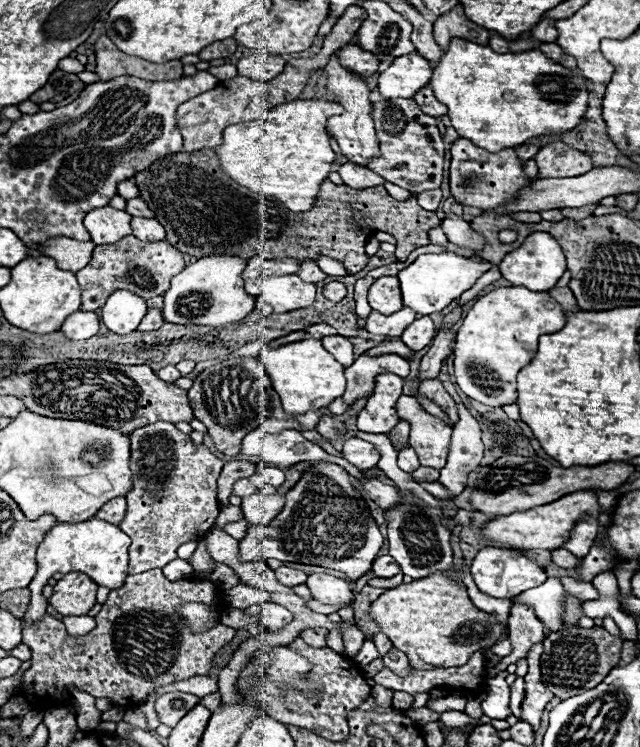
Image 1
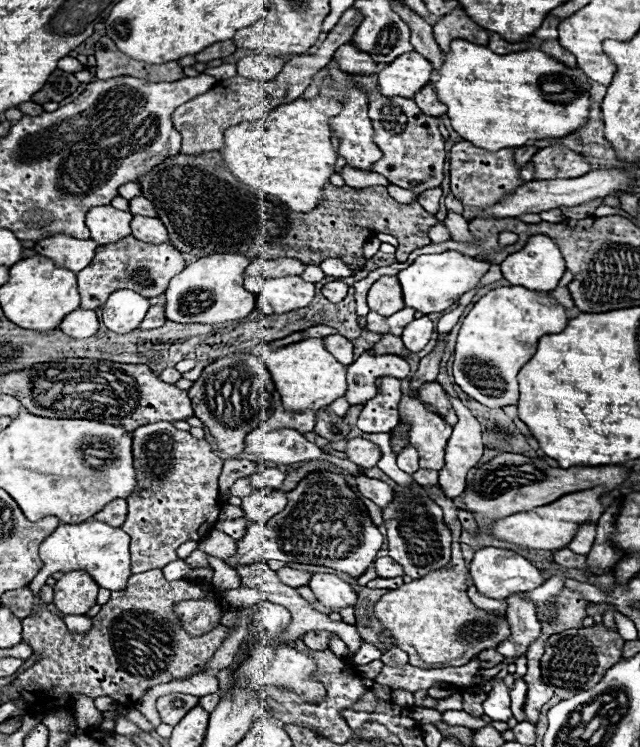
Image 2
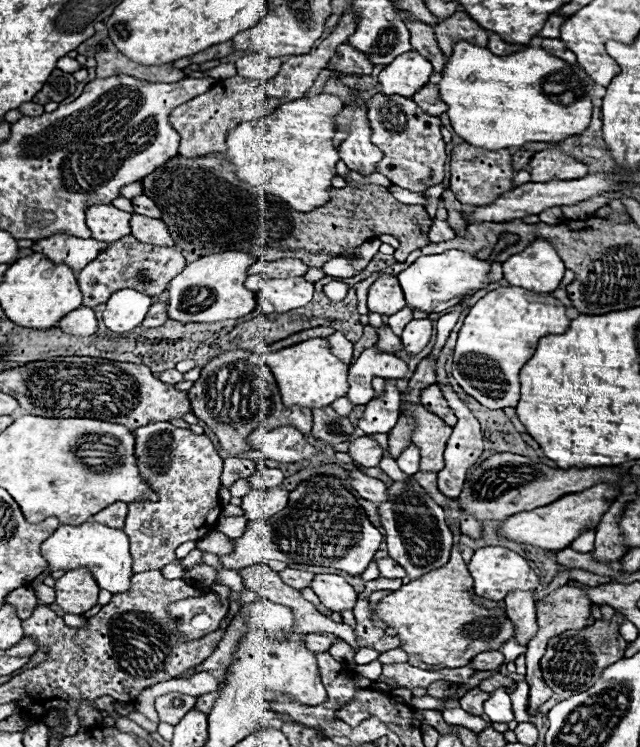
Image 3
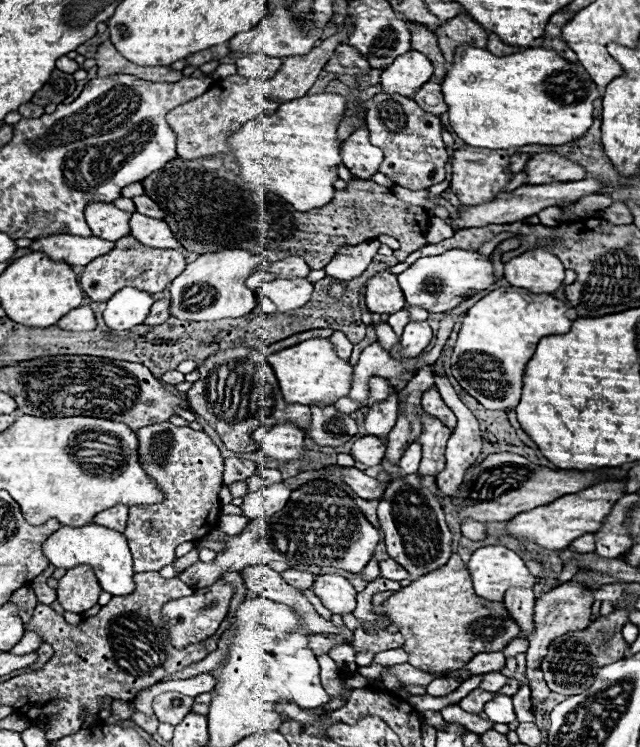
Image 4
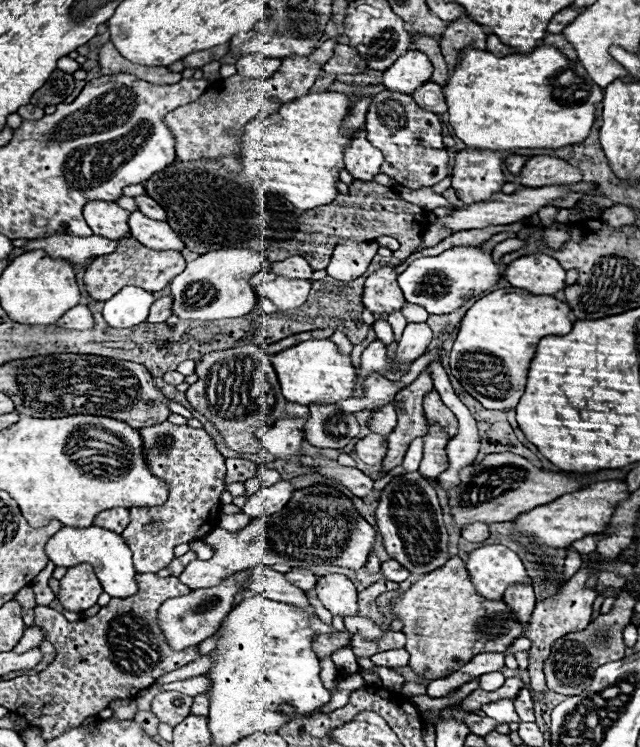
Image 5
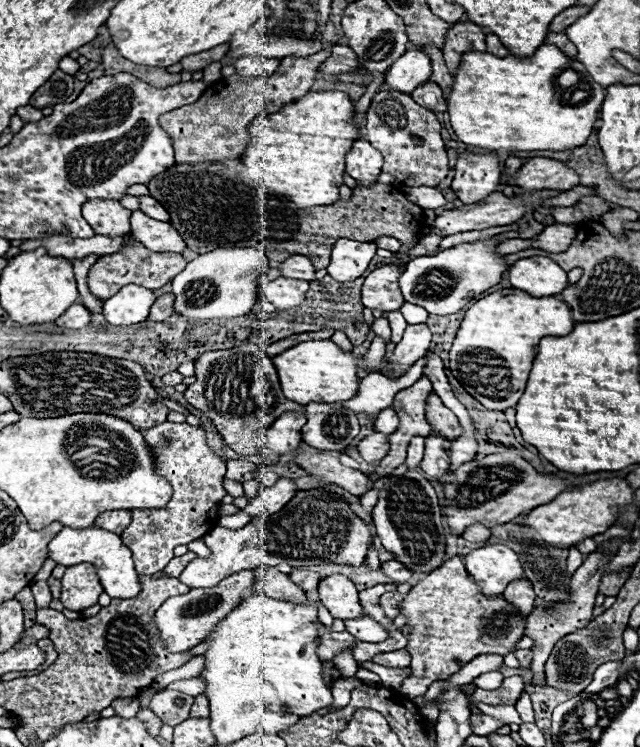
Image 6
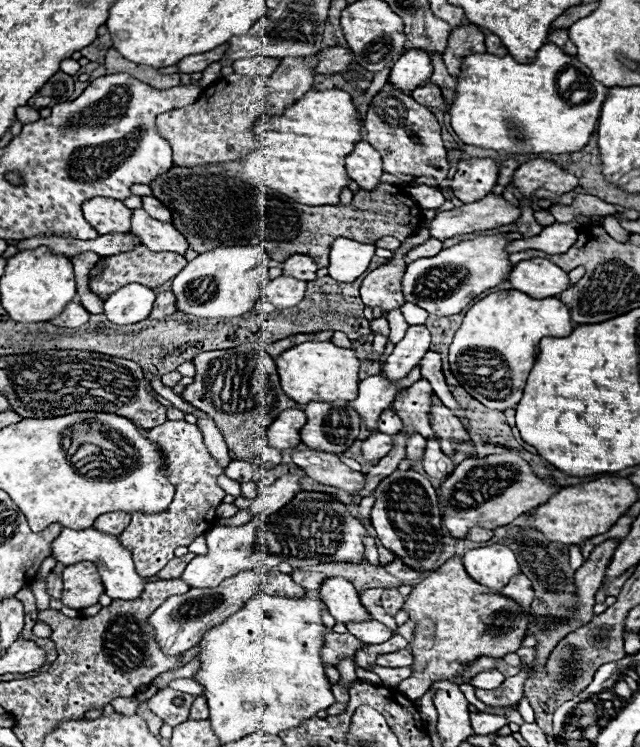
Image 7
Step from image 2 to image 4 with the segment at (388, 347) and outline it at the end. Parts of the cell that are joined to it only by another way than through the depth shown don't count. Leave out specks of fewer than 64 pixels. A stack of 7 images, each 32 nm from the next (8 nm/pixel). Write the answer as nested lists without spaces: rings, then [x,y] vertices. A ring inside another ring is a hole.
[[[380,322],[380,324],[376,326],[376,334],[378,334],[378,344],[380,344],[386,352],[390,352],[390,350],[392,350],[392,346],[396,346],[396,344],[398,344],[396,334],[394,334],[394,332],[392,332],[392,328],[390,328],[388,324],[384,324],[384,322]]]

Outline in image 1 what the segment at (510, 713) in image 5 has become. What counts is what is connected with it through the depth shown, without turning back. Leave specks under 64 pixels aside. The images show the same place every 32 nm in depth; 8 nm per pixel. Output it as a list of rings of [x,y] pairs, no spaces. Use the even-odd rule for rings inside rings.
[[[504,676],[490,678],[490,688],[488,688],[486,700],[480,704],[482,712],[492,720],[506,720],[510,714],[508,696],[510,696],[510,688],[508,688]]]

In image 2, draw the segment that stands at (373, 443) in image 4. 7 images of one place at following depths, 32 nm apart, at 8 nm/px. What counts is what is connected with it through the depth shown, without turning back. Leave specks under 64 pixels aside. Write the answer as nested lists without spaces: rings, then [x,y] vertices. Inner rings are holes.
[[[352,438],[346,442],[346,458],[360,468],[374,468],[380,460],[380,450],[376,444],[364,438]]]

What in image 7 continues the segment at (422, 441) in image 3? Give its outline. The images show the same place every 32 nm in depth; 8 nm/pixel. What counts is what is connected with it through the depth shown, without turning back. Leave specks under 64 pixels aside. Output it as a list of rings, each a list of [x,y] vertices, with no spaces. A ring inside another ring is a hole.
[[[430,438],[426,442],[426,452],[424,452],[422,466],[424,466],[428,476],[438,478],[438,480],[442,480],[444,476],[448,476],[454,470],[454,464],[452,464],[450,456],[446,456],[440,450],[440,440],[438,438]]]

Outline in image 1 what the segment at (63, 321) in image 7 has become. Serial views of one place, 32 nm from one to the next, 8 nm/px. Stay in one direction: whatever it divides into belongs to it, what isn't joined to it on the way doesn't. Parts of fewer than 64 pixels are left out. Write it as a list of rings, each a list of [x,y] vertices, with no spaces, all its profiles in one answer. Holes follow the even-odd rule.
[[[78,310],[76,314],[68,316],[62,324],[62,332],[70,340],[92,338],[98,334],[98,328],[100,328],[98,316],[94,312],[84,312],[84,310]]]

